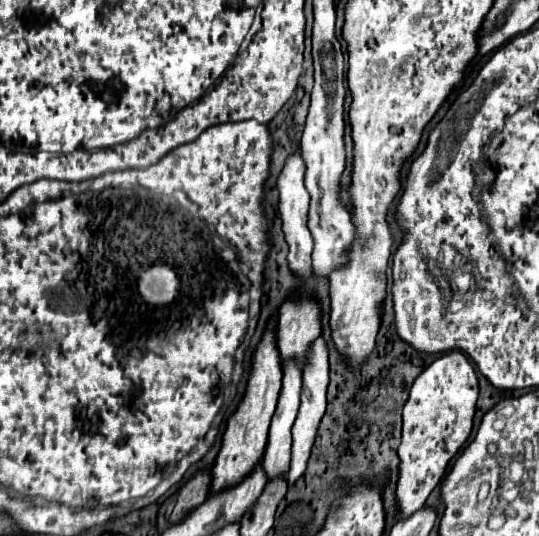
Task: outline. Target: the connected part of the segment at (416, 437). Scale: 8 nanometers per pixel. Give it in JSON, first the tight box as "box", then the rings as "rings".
{"box":[396,352,478,518],"rings":[[[448,352],[434,360],[412,384],[408,404],[404,406],[404,428],[400,456],[400,478],[396,496],[402,508],[400,518],[410,516],[424,506],[430,492],[442,482],[450,460],[466,444],[476,414],[478,378],[462,352]]]}

